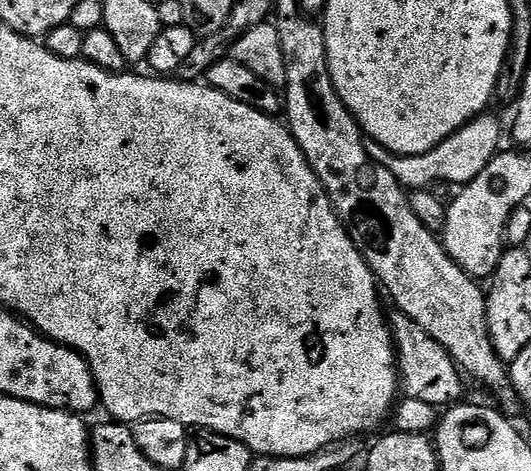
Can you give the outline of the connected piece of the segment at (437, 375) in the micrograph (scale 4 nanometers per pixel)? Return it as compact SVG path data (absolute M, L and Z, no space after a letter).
M397 311L388 317L391 333L394 335L394 348L398 354L398 372L400 374L400 389L411 401L419 401L435 407L453 407L463 400L462 377L459 365L454 362L452 355L428 335L412 319Z

